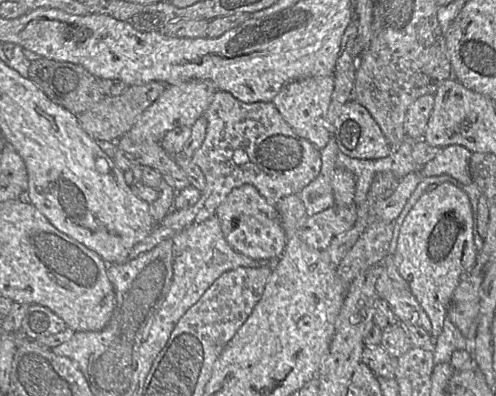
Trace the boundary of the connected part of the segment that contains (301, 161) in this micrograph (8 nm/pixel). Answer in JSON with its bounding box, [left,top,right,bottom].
[127,91,322,261]

